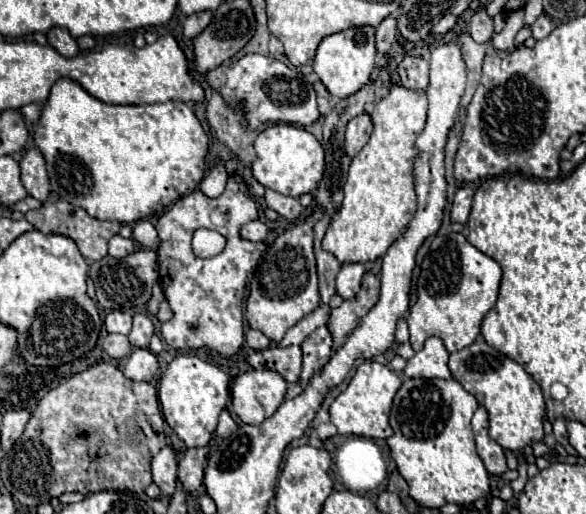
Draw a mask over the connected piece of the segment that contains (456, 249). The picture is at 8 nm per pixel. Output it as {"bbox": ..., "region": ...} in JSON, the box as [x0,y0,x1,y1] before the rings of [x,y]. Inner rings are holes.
{"bbox":[408,233,502,353],"region":[[[448,233],[448,237],[436,235],[432,239],[430,251],[420,269],[418,301],[410,307],[408,315],[412,349],[422,349],[428,337],[440,337],[450,353],[472,345],[480,333],[484,315],[498,299],[498,287],[502,279],[500,265],[470,245],[462,233]]]}

